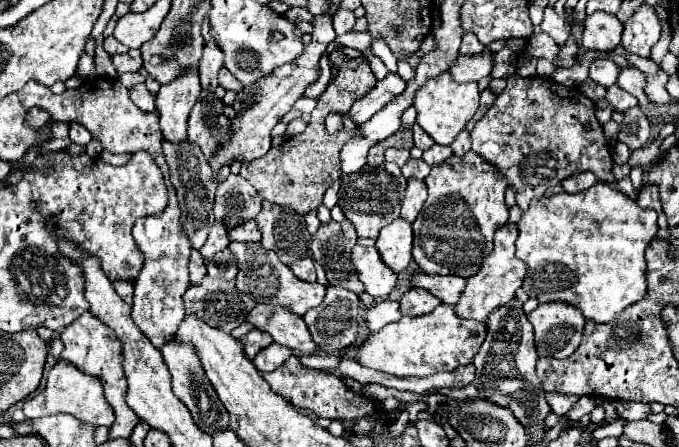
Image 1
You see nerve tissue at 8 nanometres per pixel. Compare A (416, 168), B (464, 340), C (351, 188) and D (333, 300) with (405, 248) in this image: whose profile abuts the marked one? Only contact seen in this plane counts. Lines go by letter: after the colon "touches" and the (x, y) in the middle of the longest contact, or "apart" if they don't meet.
A: apart
B: apart
C: touches (386, 224)
D: apart

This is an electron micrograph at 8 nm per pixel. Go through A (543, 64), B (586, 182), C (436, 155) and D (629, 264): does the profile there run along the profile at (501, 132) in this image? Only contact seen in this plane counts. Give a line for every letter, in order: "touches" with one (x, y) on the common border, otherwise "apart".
A: touches (543, 78)
B: touches (581, 172)
C: apart
D: touches (531, 201)

